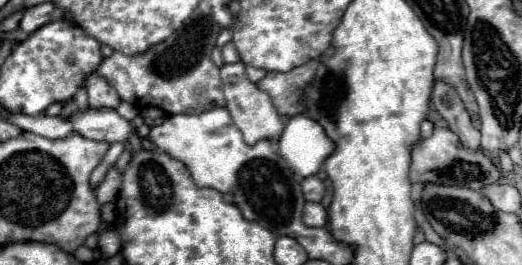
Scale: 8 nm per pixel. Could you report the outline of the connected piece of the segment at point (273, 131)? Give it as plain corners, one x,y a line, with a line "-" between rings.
224,64
220,68
220,76
222,76
222,84
224,84
224,96
226,96
226,108
234,120
234,124
242,130
246,144
256,144
258,140
270,140
270,142
278,142
282,130
284,130
284,118
276,112
270,96
262,90
256,88
254,82
250,82
246,78
244,72
244,64

